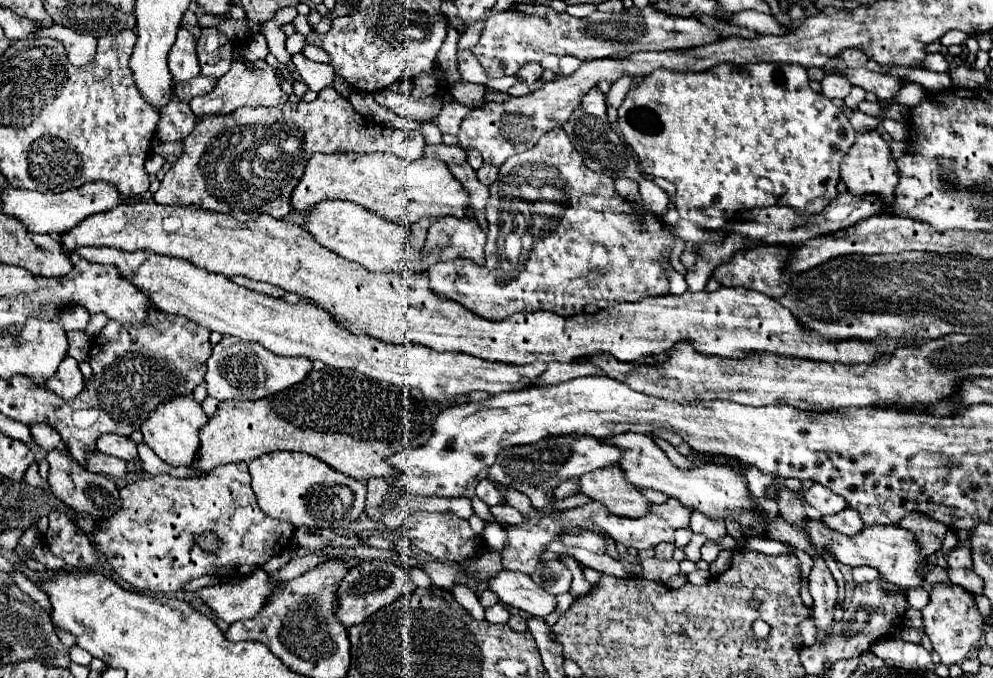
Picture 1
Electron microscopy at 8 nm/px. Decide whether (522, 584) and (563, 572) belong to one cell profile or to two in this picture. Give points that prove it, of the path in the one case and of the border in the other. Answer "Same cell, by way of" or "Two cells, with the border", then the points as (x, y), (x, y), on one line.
Two cells, with the border (532, 576), (532, 579), (544, 591), (547, 591), (548, 593), (550, 593), (550, 595), (557, 596)

